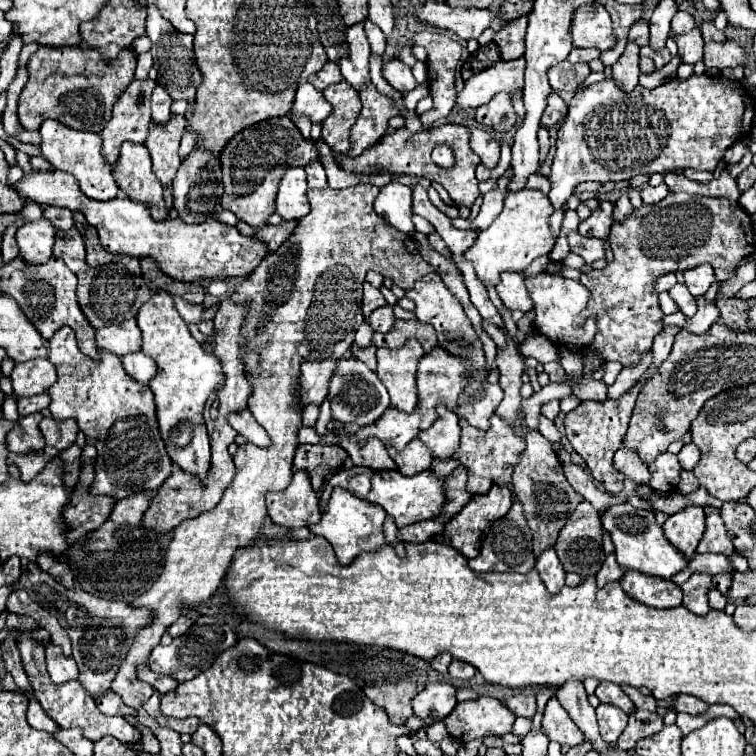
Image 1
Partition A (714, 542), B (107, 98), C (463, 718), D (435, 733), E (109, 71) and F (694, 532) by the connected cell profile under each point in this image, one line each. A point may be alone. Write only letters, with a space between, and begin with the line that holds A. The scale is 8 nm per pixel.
A
B E
C
D
F

